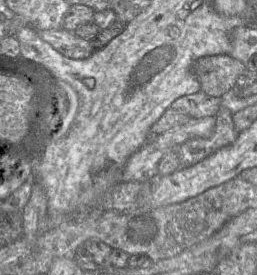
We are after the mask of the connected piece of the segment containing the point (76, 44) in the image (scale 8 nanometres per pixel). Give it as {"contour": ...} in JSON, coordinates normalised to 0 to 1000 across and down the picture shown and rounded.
{"contour":[[[249,102],[144,109],[144,116],[171,149],[276,215],[335,215],[370,185],[350,145],[304,135],[284,113],[265,113]]]}

